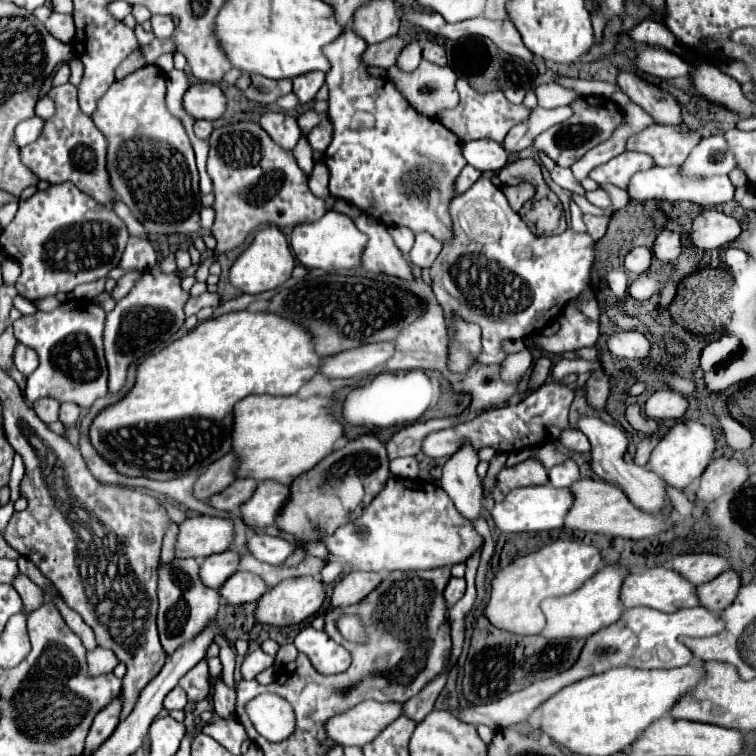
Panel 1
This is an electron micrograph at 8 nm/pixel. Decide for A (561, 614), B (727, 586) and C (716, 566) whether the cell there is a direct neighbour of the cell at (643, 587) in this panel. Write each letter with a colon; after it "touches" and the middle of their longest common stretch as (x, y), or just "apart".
A: touches (620, 589)
B: touches (696, 596)
C: touches (682, 575)

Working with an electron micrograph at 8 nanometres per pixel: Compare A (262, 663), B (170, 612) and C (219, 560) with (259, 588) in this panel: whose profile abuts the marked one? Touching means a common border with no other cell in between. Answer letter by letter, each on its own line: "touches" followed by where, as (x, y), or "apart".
A: apart
B: touches (220, 596)
C: touches (227, 578)

